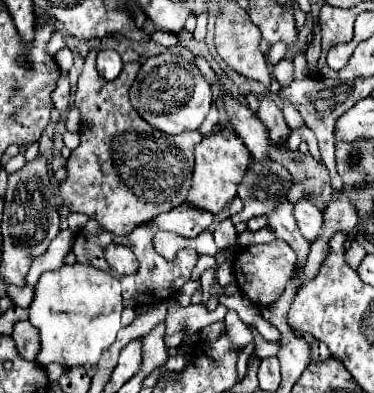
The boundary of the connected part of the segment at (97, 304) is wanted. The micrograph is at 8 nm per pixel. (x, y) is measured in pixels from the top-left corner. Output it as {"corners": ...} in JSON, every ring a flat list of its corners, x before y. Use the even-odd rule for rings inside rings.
{"corners":[[73,263,47,271,35,285,35,297,29,307,29,321,39,331,39,365,57,363,61,367,95,365,101,353,115,341,121,329,121,283,111,273,91,265]]}

